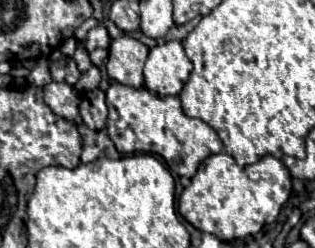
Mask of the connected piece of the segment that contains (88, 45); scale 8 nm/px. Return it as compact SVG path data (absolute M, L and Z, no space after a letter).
M97 26L93 30L89 30L89 34L81 40L81 46L91 52L95 48L107 48L109 46L109 34L107 34L107 28L105 26Z

